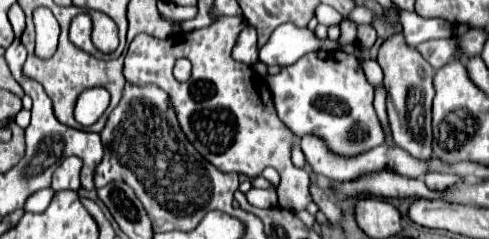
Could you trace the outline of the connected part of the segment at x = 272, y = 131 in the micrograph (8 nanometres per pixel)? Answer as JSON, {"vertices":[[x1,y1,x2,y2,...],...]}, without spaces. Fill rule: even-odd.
{"vertices":[[219,17,213,27,203,27,203,29,189,31,189,33,175,33,169,39,153,39,151,35,141,33,129,45,123,75,133,85,141,85,141,87,157,85,159,89,165,91,171,99,175,113,177,113,179,127,185,133,185,137,189,139,189,143,193,143,193,147,217,169,243,173,247,177,261,175,261,171,265,167,277,169,281,175,281,181,277,187,279,203,285,209,299,213,299,211,307,209,307,205,313,201,309,195,309,175,307,175,307,171,297,169,291,163,291,149,295,145,295,135,277,117,277,111,273,107,273,95,267,87,267,81,253,67,249,67,245,63,237,63,231,57,231,51,233,51,233,45,237,43,237,35,241,33,241,27,245,27,243,17],[179,57,187,57,193,63,193,75,185,83,179,83,173,77,173,65,175,65,175,59,179,59]]}

